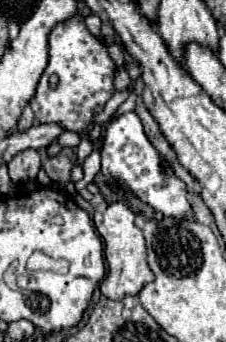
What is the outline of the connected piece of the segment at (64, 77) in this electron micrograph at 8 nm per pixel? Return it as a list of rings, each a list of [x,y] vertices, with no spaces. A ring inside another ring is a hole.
[[[74,16],[66,22],[60,22],[50,32],[50,60],[38,82],[36,94],[30,100],[36,120],[40,124],[60,124],[64,130],[76,132],[80,138],[88,138],[90,142],[98,142],[102,128],[90,128],[94,116],[104,108],[104,104],[116,92],[114,88],[114,62],[106,50],[106,46],[88,32],[82,18]],[[56,74],[58,84],[52,88],[48,78]]]

